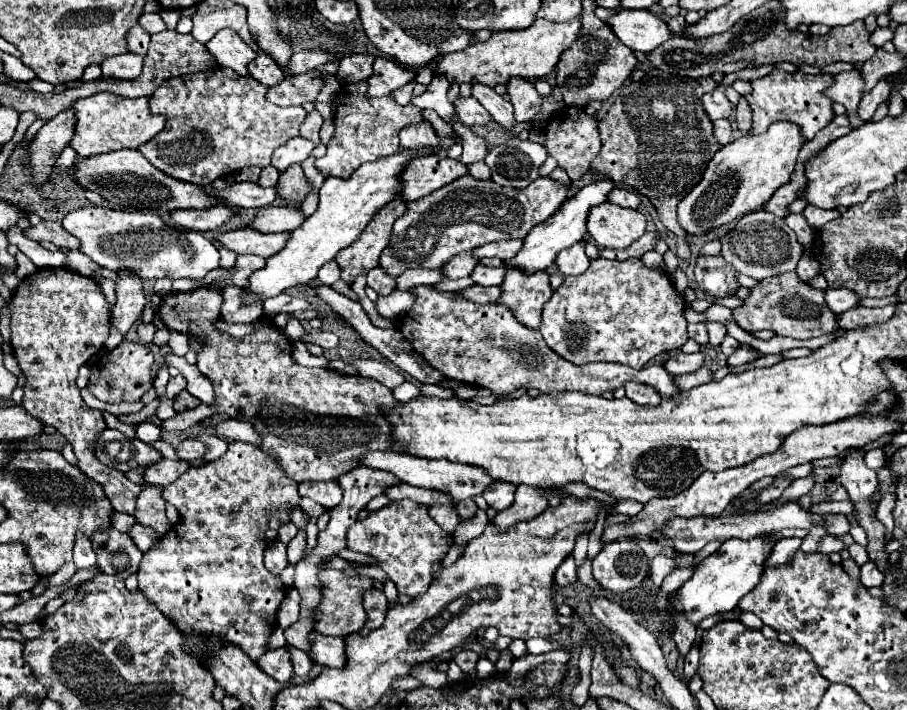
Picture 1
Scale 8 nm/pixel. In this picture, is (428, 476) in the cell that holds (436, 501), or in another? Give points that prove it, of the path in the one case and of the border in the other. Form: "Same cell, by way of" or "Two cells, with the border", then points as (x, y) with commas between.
Two cells, with the border (401, 483), (417, 486), (418, 488), (443, 491), (443, 493), (446, 493), (454, 500)

